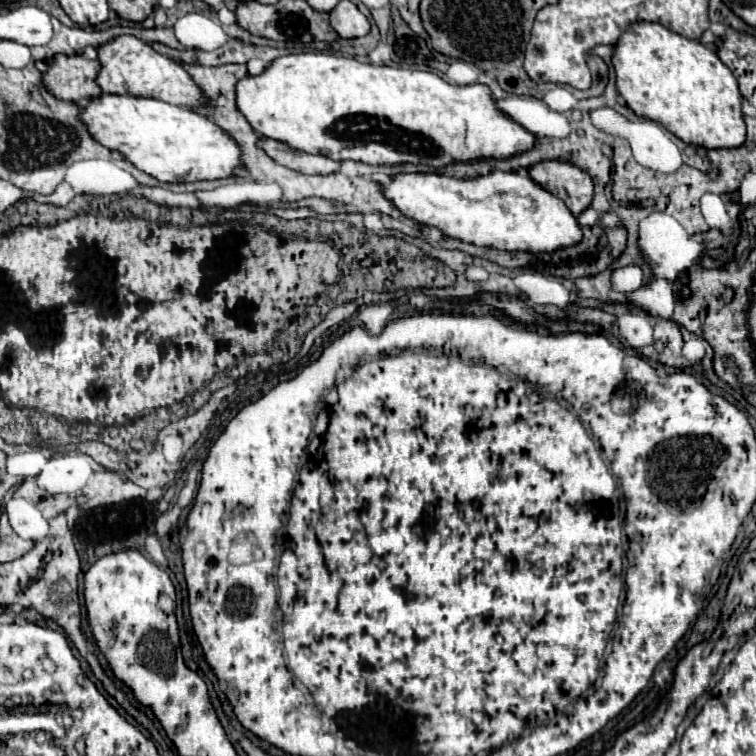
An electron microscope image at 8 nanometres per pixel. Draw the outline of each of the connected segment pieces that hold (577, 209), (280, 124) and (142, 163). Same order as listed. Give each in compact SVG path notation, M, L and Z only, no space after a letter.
M540 162L540 164L532 166L528 172L530 172L532 180L538 182L544 190L556 194L570 208L570 212L574 216L582 214L590 206L590 202L592 202L592 178L586 172L578 170L576 166L570 166L568 162Z
M314 52L314 54L288 54L272 62L270 68L264 70L260 76L248 76L242 82L238 82L236 90L236 102L238 110L246 114L246 120L254 130L266 138L280 140L288 146L294 146L296 150L308 152L308 154L322 154L328 158L334 158L338 162L342 160L354 160L354 162L364 162L372 166L398 166L398 164L426 164L434 170L444 168L452 162L480 162L480 160L506 160L514 158L516 154L524 154L526 150L532 150L536 146L536 136L530 134L524 126L514 122L508 114L504 114L492 94L492 90L486 84L468 84L468 86L458 86L458 84L448 84L444 78L424 72L424 70L406 70L406 68L392 68L392 66L374 66L366 62L358 62L356 58L346 58L346 56L334 56L334 54L324 54L324 52Z
M102 94L84 106L80 118L98 142L112 152L120 152L128 162L160 182L230 178L242 168L238 142L208 116L184 106L174 106L154 98Z

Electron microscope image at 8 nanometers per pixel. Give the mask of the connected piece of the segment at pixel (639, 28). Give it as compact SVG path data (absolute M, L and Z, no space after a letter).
M636 22L618 40L612 64L616 70L618 92L634 114L660 122L686 144L704 146L708 150L738 148L746 142L746 124L742 114L742 94L738 90L738 82L712 48L700 44L698 40L674 34L662 24Z

